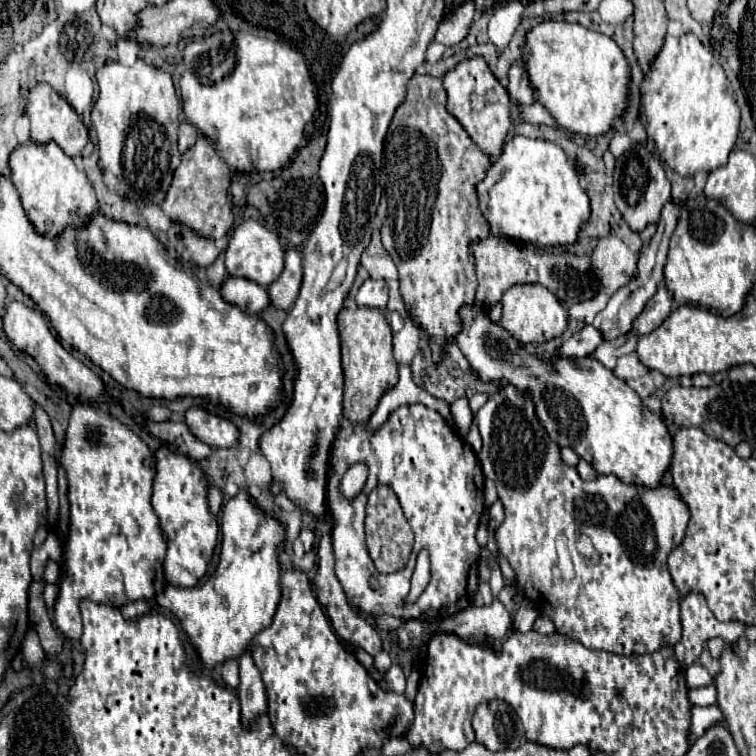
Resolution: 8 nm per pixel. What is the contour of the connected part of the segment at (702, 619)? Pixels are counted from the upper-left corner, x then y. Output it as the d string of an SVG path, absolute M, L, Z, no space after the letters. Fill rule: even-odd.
M689 593L687 597L681 599L681 625L683 625L683 637L673 647L673 651L683 669L687 669L699 659L705 643L711 637L723 637L729 641L731 631L731 641L737 641L743 637L745 631L745 625L739 621L729 623L717 621L699 593Z

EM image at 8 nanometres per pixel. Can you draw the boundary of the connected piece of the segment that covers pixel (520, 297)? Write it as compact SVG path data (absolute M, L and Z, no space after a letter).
M515 285L503 293L503 315L501 327L521 341L521 345L541 345L553 337L559 337L567 327L567 309L557 301L553 293L549 293L543 285Z

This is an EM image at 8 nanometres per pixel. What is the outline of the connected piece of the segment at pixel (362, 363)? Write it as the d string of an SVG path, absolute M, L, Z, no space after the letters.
M357 307L343 309L337 317L339 337L341 337L341 359L345 373L345 393L343 393L343 413L353 423L367 423L377 409L379 399L397 385L397 361L393 357L393 331L381 309Z

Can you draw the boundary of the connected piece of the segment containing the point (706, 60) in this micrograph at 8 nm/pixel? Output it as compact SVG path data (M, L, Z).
M693 33L677 39L667 35L641 91L645 131L665 165L683 177L695 177L697 171L711 173L725 165L739 137L741 111L733 97L731 81L699 37Z

